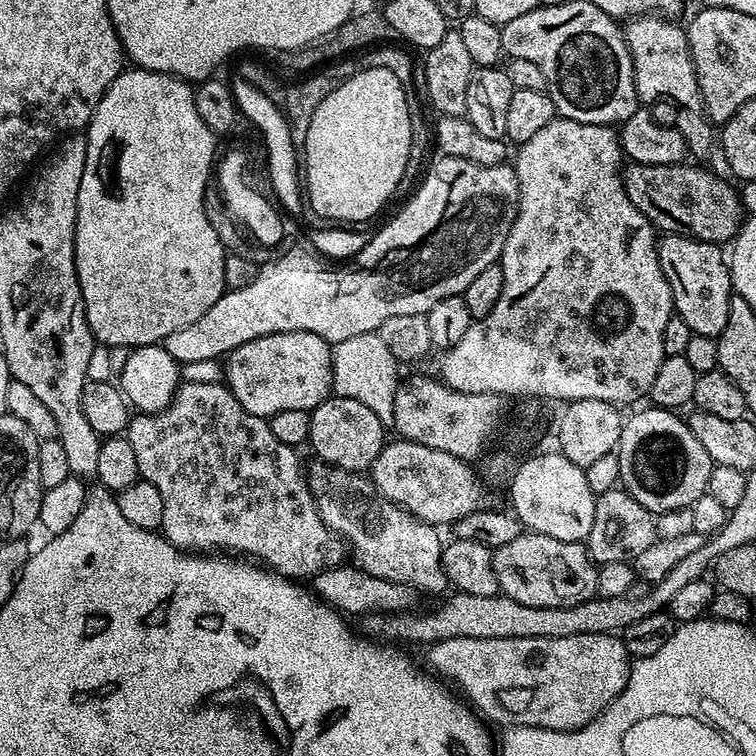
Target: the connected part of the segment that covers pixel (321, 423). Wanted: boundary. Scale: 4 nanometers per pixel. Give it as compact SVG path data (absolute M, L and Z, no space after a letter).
M335 394L322 401L310 413L310 434L308 444L317 452L319 459L333 468L344 468L348 472L363 473L371 469L386 443L386 426L362 402L354 398L342 398Z

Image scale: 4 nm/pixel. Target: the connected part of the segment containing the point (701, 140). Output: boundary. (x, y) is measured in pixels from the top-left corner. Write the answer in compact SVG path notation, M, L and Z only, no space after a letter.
M651 14L629 19L623 29L624 41L628 43L632 55L634 86L641 105L652 106L648 104L656 104L659 100L669 100L670 103L677 104L684 111L678 127L688 144L689 153L693 157L706 155L714 148L714 125L703 113L704 103L700 97L687 31L681 25L679 28L671 19Z

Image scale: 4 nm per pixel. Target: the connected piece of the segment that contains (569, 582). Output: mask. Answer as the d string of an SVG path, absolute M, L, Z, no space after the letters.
M521 531L514 542L492 553L494 574L498 574L500 592L522 602L522 606L574 606L597 595L597 565L592 563L587 547L580 542L562 542L546 534Z

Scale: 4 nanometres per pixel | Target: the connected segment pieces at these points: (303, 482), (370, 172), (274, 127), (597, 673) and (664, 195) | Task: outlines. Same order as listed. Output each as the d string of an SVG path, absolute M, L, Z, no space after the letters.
M184 382L177 388L174 398L160 412L145 412L136 414L128 421L126 435L134 455L138 461L138 470L141 477L158 486L158 494L162 494L162 526L159 531L168 541L181 550L192 554L243 554L253 561L259 562L263 567L277 572L280 576L289 578L311 578L327 568L336 568L345 563L346 545L336 533L324 525L316 499L308 489L306 468L300 465L300 452L295 448L286 446L274 438L274 430L270 430L268 420L262 416L250 414L234 398L227 383L211 384L210 382Z
M385 68L353 71L347 78L341 79L332 92L326 94L326 98L322 98L322 106L318 106L318 110L314 110L314 118L310 118L310 130L306 130L306 150L302 154L307 207L312 207L324 222L368 220L395 194L404 171L410 168L411 158L410 108L402 82L398 82L398 78Z
M235 77L231 81L232 96L235 98L237 111L244 115L258 128L264 138L268 156L268 176L275 199L281 209L287 214L298 214L304 210L304 194L300 181L300 156L293 146L293 136L290 134L288 120L278 110L273 100L245 79Z
M570 634L566 638L450 638L431 645L427 652L427 667L441 681L451 685L485 721L499 726L549 728L559 732L585 728L590 721L599 718L618 694L622 694L630 667L626 646L616 634Z
M691 162L670 166L629 163L622 175L626 198L630 198L661 233L693 236L696 240L724 246L735 240L746 219L739 191L732 189L722 177L704 168L695 168Z

